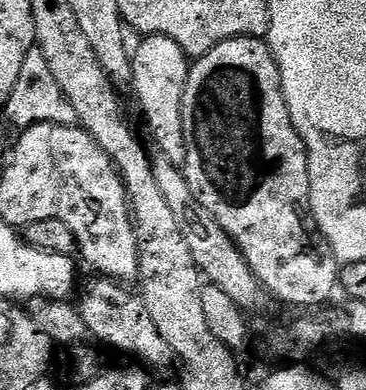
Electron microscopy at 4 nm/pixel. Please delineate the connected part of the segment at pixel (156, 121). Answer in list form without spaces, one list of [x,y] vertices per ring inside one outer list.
[[[146,36],[131,63],[133,66],[133,87],[131,92],[132,95],[137,95],[137,104],[141,107],[150,128],[153,130],[153,138],[159,146],[158,151],[166,156],[172,164],[184,165],[187,158],[187,138],[183,130],[183,94],[185,93],[191,67],[190,56],[185,53],[183,46],[179,46],[179,42],[175,42],[175,38]]]

